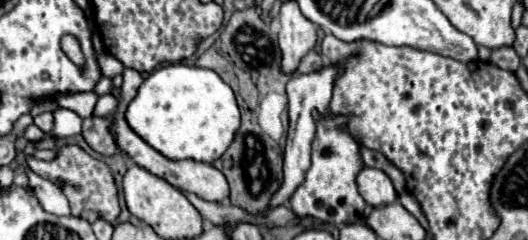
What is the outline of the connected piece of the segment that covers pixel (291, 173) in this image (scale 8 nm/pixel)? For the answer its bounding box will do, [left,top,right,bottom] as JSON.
[270,61,340,207]

